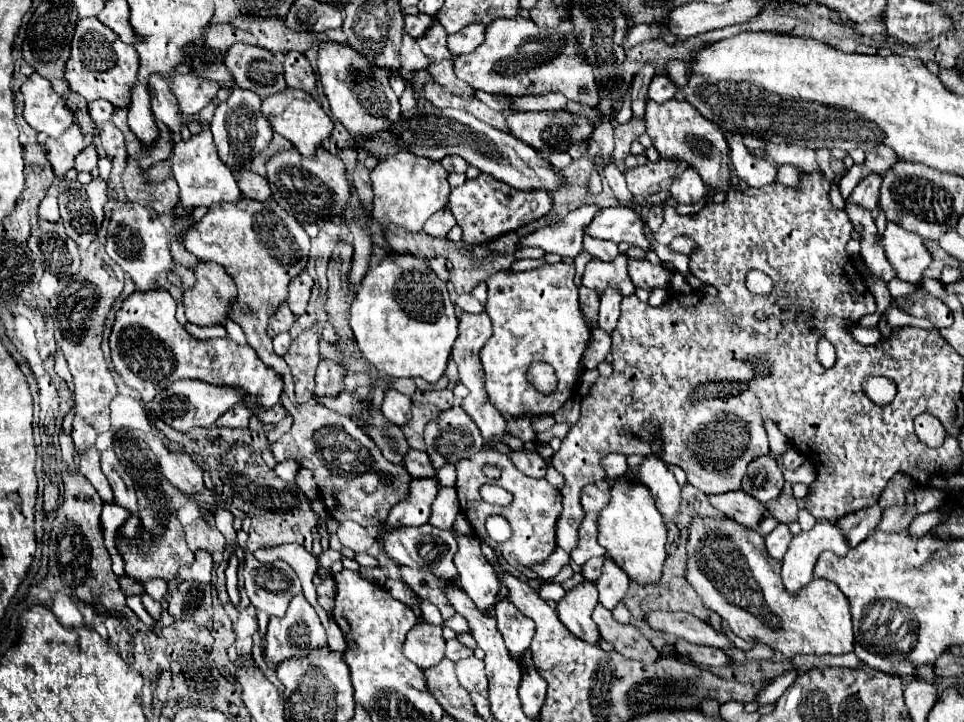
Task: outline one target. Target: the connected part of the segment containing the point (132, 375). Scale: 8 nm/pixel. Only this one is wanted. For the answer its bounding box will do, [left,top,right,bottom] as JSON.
[109,290,283,408]

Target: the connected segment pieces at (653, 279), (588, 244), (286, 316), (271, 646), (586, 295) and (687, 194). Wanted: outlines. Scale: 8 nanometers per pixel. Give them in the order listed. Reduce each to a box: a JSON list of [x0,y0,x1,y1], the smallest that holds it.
[[629,258,673,290],[583,238,619,262],[267,302,295,338],[263,594,327,668],[579,290,599,328],[671,168,707,204]]

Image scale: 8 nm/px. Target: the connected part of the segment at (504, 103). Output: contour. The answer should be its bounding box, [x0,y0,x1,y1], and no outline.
[475,90,511,112]

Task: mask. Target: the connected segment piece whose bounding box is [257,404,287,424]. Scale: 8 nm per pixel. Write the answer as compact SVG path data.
M281 404L281 410L259 410L259 414L257 414L257 418L265 424L275 424L275 422L283 420L285 416L287 416L287 410L283 408L283 404Z

